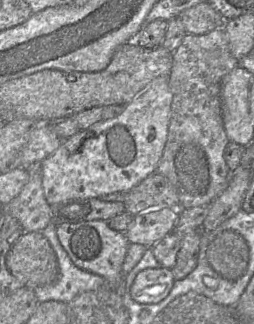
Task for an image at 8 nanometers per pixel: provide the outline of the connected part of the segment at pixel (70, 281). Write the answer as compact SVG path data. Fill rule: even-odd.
M53 222L47 225L42 234L56 254L59 276L54 283L34 289L38 303L45 301L69 303L84 292L107 286L108 283L103 277L87 272L73 263L58 239Z

